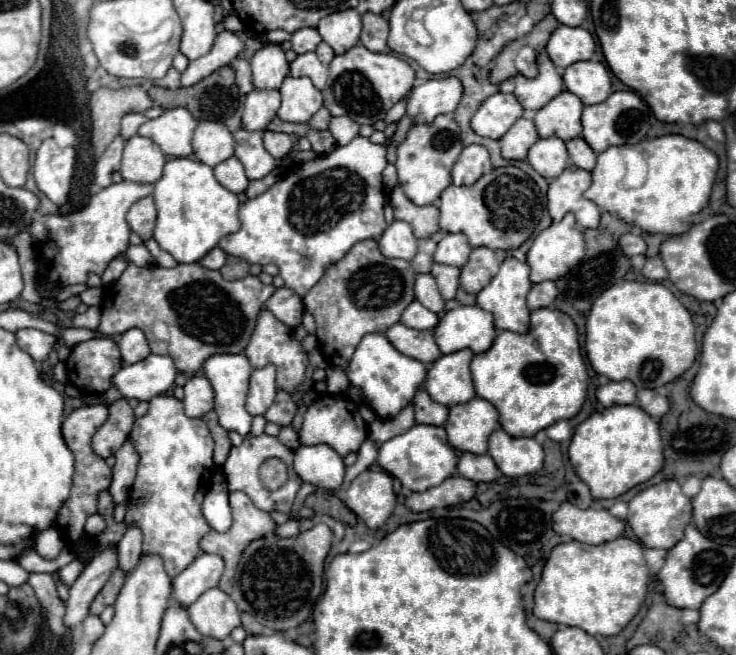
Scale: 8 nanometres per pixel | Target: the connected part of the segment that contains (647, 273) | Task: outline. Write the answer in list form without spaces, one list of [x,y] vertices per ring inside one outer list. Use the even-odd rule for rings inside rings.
[[[650,257],[650,259],[646,259],[646,263],[642,267],[642,275],[650,281],[662,281],[662,279],[666,279],[668,271],[660,257]]]

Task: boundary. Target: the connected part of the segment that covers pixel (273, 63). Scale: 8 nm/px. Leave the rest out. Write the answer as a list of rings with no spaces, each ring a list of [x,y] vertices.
[[[266,43],[254,53],[250,65],[254,89],[280,89],[282,81],[288,77],[288,61],[278,43]]]

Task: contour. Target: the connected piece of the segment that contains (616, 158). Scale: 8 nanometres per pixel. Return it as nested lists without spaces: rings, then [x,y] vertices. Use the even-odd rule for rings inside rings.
[[[664,135],[600,153],[592,169],[592,185],[584,197],[594,201],[602,211],[616,213],[648,233],[680,235],[690,227],[688,217],[706,207],[716,171],[718,157],[702,143],[682,135]]]

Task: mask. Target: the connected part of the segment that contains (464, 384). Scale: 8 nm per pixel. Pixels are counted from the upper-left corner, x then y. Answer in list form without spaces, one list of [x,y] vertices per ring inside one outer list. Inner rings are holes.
[[[462,349],[434,361],[434,365],[428,369],[424,387],[436,403],[452,407],[460,401],[470,401],[476,397],[470,377],[472,355],[474,353],[470,349]]]

